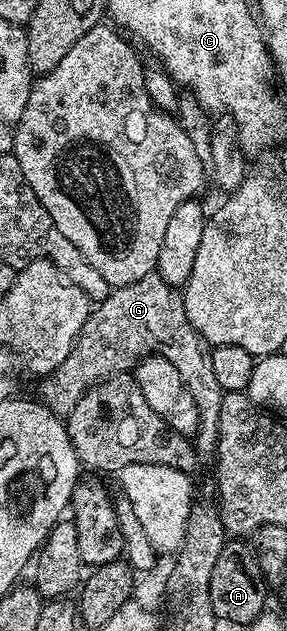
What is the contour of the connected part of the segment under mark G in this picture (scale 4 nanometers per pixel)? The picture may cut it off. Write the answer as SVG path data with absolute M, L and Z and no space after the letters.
M157 273L114 288L92 310L69 357L57 365L53 374L42 376L40 383L43 384L37 398L55 415L66 417L90 387L112 375L130 372L144 355L149 354L160 355L177 365L177 373L181 373L181 381L185 381L199 410L199 429L193 439L196 460L200 464L212 464L218 454L219 417L225 392L213 373L211 347L191 328L185 317L182 294Z

